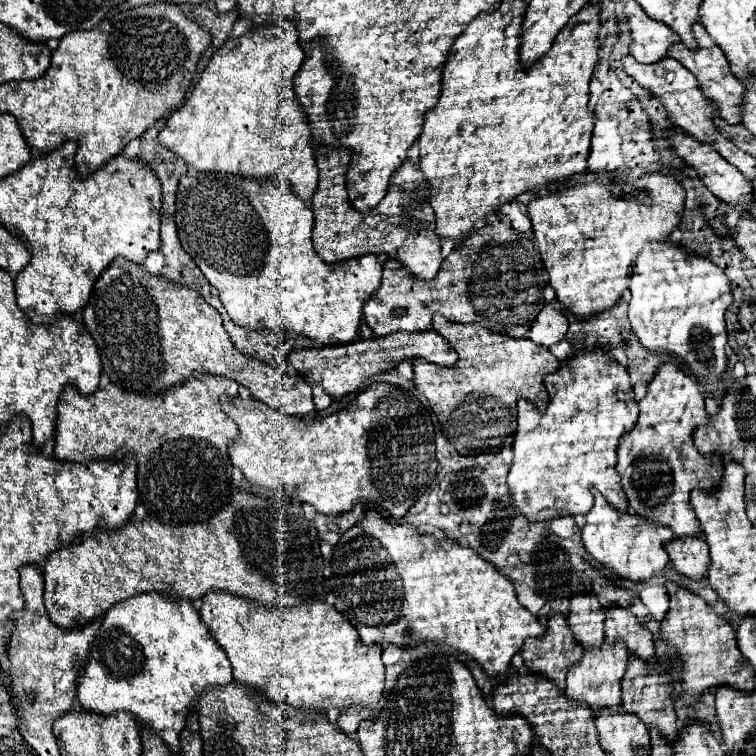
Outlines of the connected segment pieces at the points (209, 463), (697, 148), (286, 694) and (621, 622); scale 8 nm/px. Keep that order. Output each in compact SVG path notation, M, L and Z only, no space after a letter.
M190 376L188 380L184 380L184 384L176 384L176 388L170 388L168 392L164 392L164 396L140 396L138 392L128 392L124 388L120 388L118 384L104 386L98 388L94 394L84 396L80 394L74 386L66 386L60 394L58 400L58 416L56 416L56 434L54 434L54 454L60 460L68 460L68 462L86 462L86 460L94 460L94 458L106 458L106 460L120 460L128 454L134 454L138 460L138 492L140 492L140 502L146 506L148 514L152 518L158 518L166 524L170 522L204 522L208 520L216 510L224 508L228 504L228 496L232 494L232 486L230 486L230 474L232 474L232 464L230 464L230 456L228 456L228 444L234 440L238 428L234 424L232 418L228 418L220 406L220 396L236 396L238 394L238 384L234 380L228 380L224 376Z
M674 130L670 134L670 140L672 140L672 146L676 150L678 156L682 156L700 176L700 180L704 182L704 186L714 194L718 196L722 202L726 202L728 206L734 206L734 208L742 208L746 212L750 212L750 206L752 206L752 182L740 174L740 170L732 164L728 164L714 148L710 148L710 144L704 144L704 142L696 142L694 138L690 138L688 134L684 134L682 130Z
M216 590L202 596L200 616L226 650L234 680L258 688L268 700L336 714L350 706L376 706L382 696L382 648L362 644L344 614L320 598L298 608L274 608Z
M610 602L606 610L606 642L614 644L618 640L624 640L632 654L650 660L654 656L654 638L650 630L646 630L632 612L616 606L616 602Z

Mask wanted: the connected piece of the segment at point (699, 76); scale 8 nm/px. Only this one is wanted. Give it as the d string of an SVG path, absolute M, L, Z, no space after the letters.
M694 24L694 36L696 36L696 40L700 44L700 50L698 52L692 52L692 50L688 50L682 44L674 44L672 50L670 50L670 56L676 58L682 66L686 66L696 76L696 80L700 84L700 90L720 106L720 114L722 114L722 118L728 124L740 124L740 96L744 94L744 86L732 76L724 52L708 36L708 32L704 30L702 24Z

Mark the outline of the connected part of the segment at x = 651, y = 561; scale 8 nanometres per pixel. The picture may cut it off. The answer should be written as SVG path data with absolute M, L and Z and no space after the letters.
M592 490L592 494L594 506L584 516L586 524L582 528L584 548L606 568L632 582L644 582L654 574L664 572L670 564L668 552L664 552L664 542L672 538L672 532L668 532L668 528L662 528L662 524L648 524L648 520L640 520L632 508L626 512L612 508L612 504L608 504L608 500L598 490Z

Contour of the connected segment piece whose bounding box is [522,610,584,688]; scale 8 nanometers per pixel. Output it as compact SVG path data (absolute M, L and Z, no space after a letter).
M558 610L548 612L548 624L546 624L544 636L540 636L540 638L528 638L524 642L524 646L522 646L522 658L524 658L524 664L528 666L528 670L546 676L548 680L552 680L560 688L564 688L564 680L566 680L568 668L576 660L580 660L580 656L584 656L584 648L580 648L580 642L574 640L572 630L568 628L566 616L562 612L558 612Z

